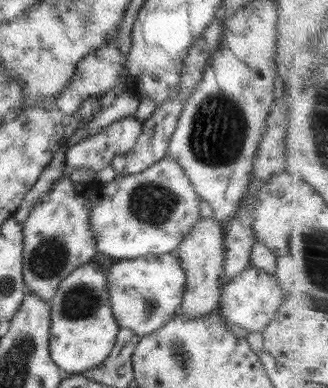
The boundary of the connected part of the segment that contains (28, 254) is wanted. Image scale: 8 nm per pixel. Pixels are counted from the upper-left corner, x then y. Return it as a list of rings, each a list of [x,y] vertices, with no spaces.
[[[62,173],[41,201],[32,207],[23,224],[22,276],[27,290],[43,301],[49,302],[59,282],[79,266],[90,263],[97,253],[87,213],[86,188]]]

